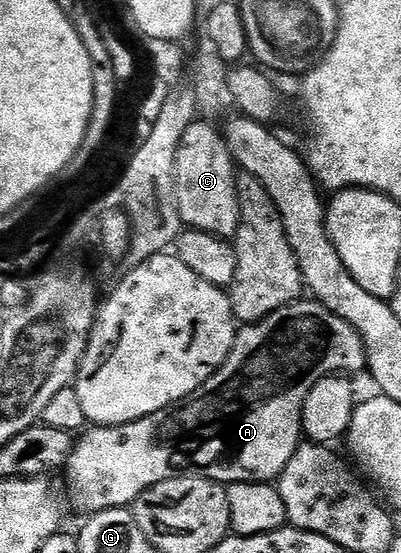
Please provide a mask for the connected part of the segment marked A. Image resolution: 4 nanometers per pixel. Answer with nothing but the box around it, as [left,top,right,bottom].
[66,298,368,514]

